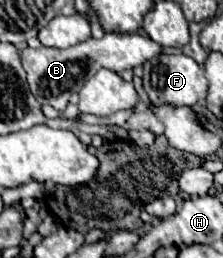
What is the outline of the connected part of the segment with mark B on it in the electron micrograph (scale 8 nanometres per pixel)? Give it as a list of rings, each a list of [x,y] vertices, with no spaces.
[[[106,32],[102,38],[90,38],[84,40],[72,48],[58,50],[58,48],[26,48],[22,52],[22,66],[28,72],[28,84],[34,94],[34,98],[40,104],[50,104],[58,112],[64,112],[68,106],[70,94],[78,92],[82,84],[92,78],[100,68],[108,68],[116,74],[122,70],[142,66],[146,60],[158,56],[162,52],[162,46],[150,40],[148,36],[140,34],[116,34],[116,32]]]

